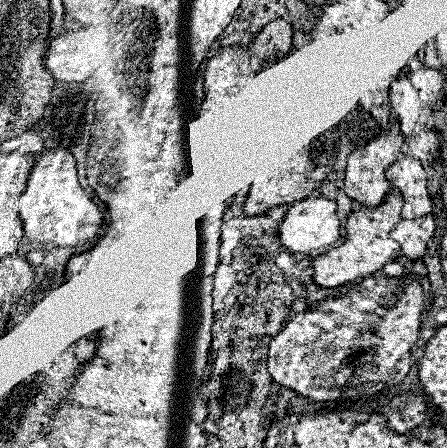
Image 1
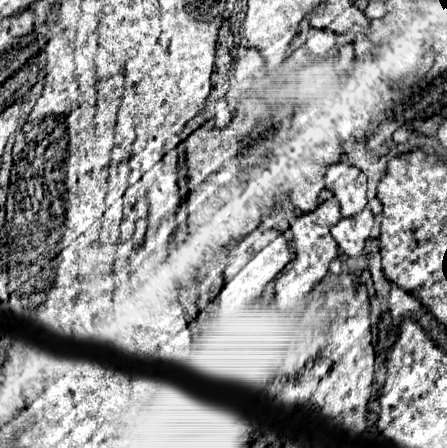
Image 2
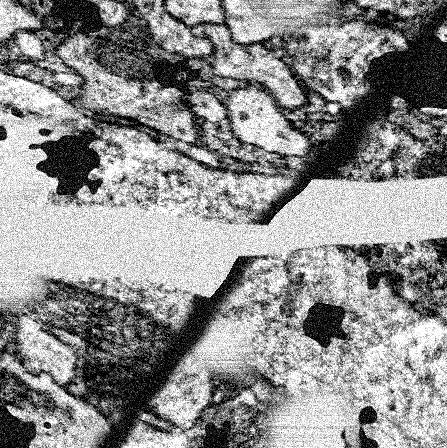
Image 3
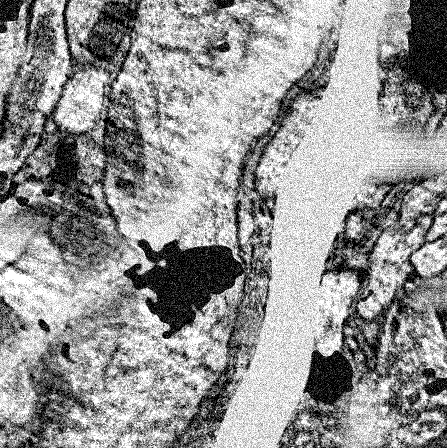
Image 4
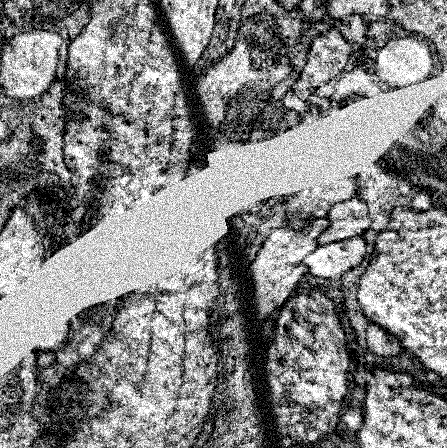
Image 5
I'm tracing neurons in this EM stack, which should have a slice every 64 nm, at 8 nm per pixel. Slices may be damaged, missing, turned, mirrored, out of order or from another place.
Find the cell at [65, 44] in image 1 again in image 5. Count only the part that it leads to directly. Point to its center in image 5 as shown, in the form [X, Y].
[28, 66]

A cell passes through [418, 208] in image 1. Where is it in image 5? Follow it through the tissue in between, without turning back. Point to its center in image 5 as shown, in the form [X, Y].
[349, 218]

